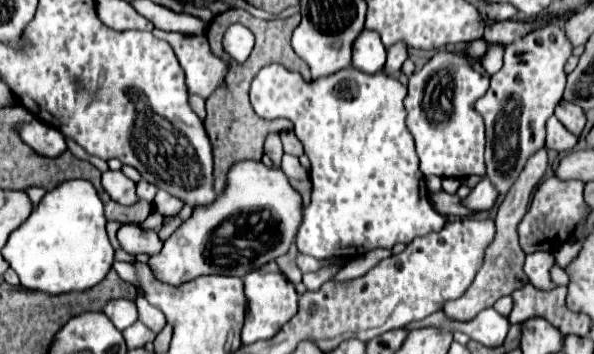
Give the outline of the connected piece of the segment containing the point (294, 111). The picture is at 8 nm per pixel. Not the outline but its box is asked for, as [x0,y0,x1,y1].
[251,64,445,258]

